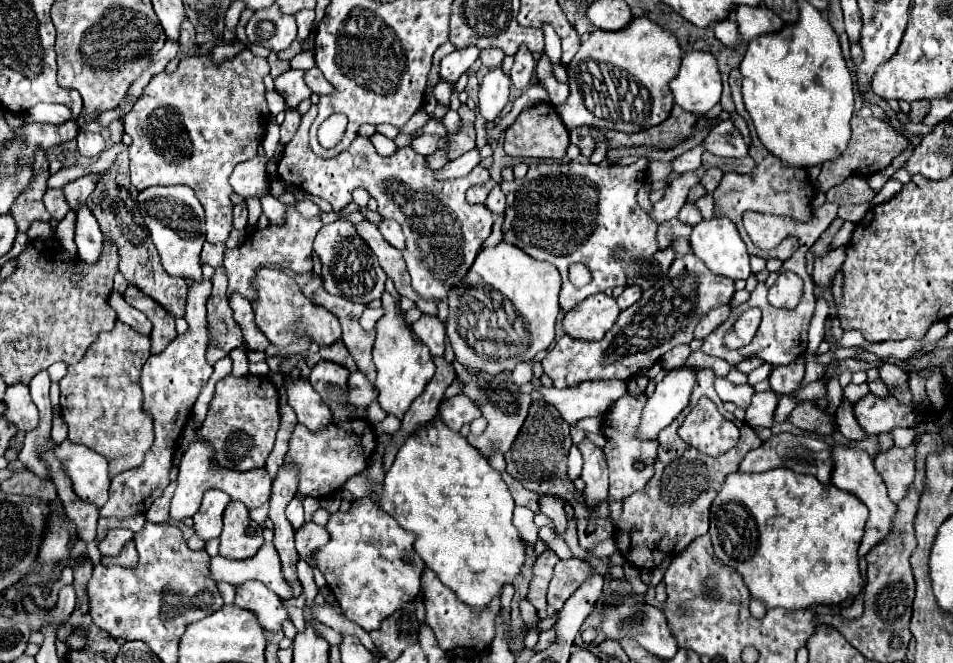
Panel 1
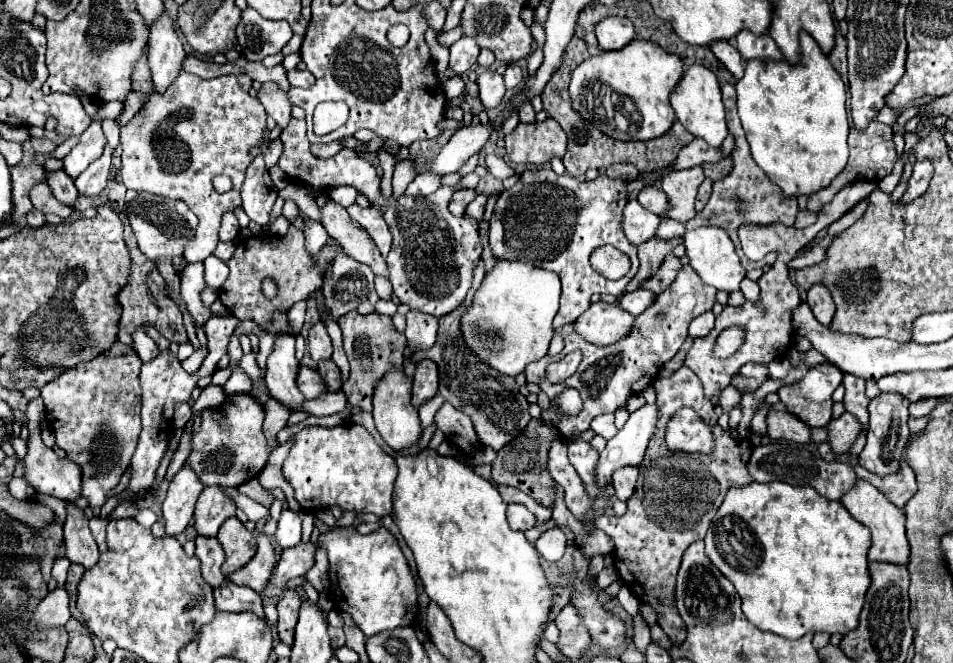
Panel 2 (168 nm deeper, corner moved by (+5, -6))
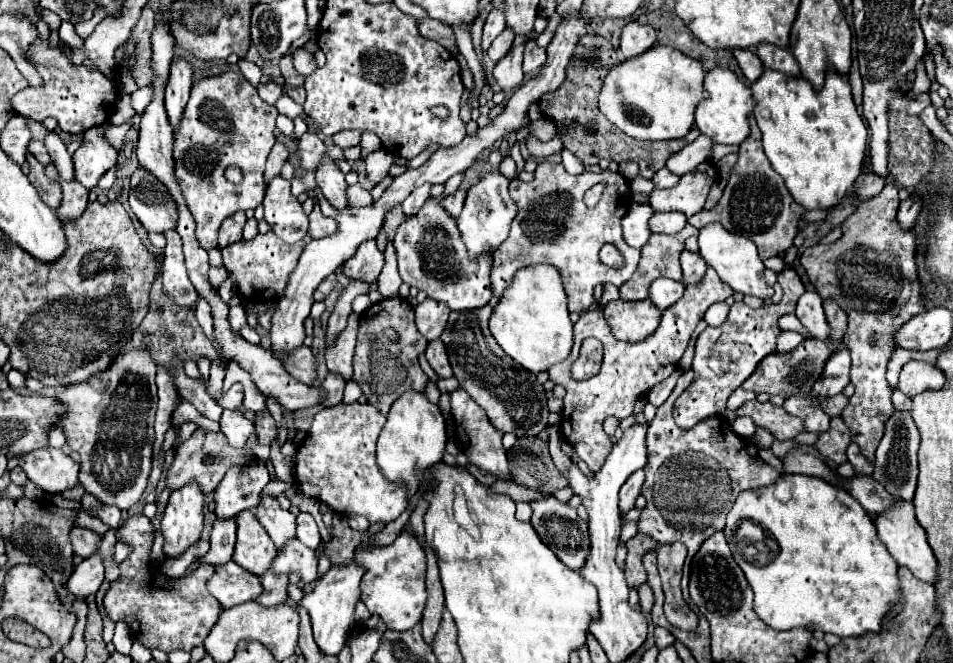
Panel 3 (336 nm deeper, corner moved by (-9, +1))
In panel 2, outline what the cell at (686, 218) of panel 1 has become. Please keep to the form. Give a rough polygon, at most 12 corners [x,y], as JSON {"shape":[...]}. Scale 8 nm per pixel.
{"shape":[[662,219],[654,237],[674,239],[684,235],[684,225]]}

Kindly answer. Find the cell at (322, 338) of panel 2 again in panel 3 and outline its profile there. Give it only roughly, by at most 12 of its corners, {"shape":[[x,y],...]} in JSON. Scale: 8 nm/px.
{"shape":[[350,314],[330,346],[326,364],[330,372],[352,378],[358,316]]}

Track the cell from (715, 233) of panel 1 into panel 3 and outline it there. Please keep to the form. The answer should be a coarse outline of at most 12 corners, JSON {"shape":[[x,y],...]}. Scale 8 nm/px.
{"shape":[[716,222],[700,228],[700,256],[732,290],[774,294],[754,242]]}

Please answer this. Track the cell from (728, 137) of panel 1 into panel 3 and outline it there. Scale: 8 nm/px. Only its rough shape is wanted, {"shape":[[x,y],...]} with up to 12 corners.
{"shape":[[700,134],[670,156],[666,168],[678,176],[694,170],[712,152]]}

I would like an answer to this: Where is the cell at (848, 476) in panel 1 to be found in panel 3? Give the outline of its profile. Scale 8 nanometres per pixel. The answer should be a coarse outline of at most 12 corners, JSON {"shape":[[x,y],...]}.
{"shape":[[904,500],[874,518],[890,556],[916,578],[936,580],[926,532]]}

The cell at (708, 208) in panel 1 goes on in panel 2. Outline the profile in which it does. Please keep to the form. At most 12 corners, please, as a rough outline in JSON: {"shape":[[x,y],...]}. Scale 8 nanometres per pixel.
{"shape":[[702,167],[668,173],[662,189],[680,223],[696,215]]}

